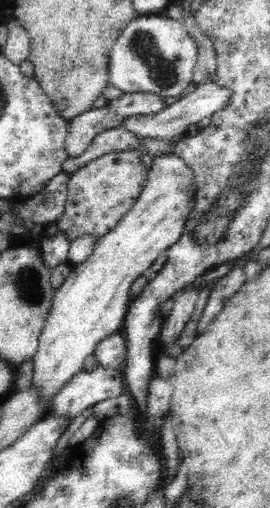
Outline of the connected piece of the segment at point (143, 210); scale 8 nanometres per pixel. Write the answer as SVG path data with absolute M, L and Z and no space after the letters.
M160 153L152 157L152 168L147 171L147 181L144 189L131 207L131 210L120 219L118 225L105 233L94 246L93 252L86 261L72 267L72 271L63 284L53 290L52 305L48 313L46 325L42 329L38 349L33 355L34 376L30 387L37 387L43 397L45 415L49 411L52 397L56 397L60 389L72 380L72 377L84 370L84 359L92 355L95 347L112 333L122 329L122 323L128 313L130 305L130 287L132 283L160 257L170 245L178 241L184 231L188 215L194 209L194 184L193 172L189 165L175 153Z

